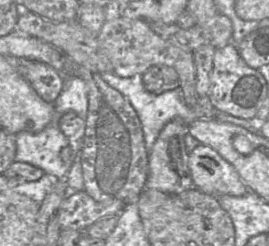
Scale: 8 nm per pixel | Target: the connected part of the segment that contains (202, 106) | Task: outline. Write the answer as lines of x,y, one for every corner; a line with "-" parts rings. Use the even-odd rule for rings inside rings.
101,73
102,79
114,89
118,90
130,102
135,109
141,122
144,139
148,151
156,141
163,127
173,119
179,118
186,124
190,124
199,119
215,118
215,115
220,112
214,109
205,99
202,99
200,104
195,107
190,107
184,102
180,90
174,89
162,92
160,94
147,91
143,85
142,76
134,75
131,77
119,77
111,73

